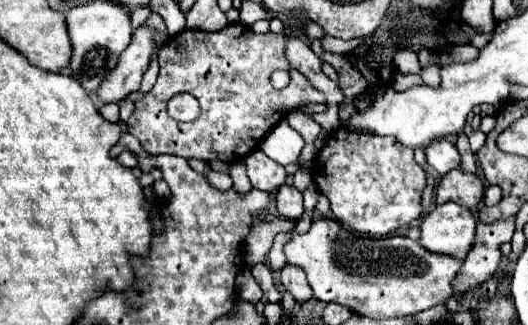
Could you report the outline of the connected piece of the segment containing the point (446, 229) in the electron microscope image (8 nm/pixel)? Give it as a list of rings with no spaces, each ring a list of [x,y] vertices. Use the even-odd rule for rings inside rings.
[[[456,202],[440,204],[432,208],[420,224],[420,246],[430,252],[466,258],[474,244],[476,224],[476,216],[468,208]]]

